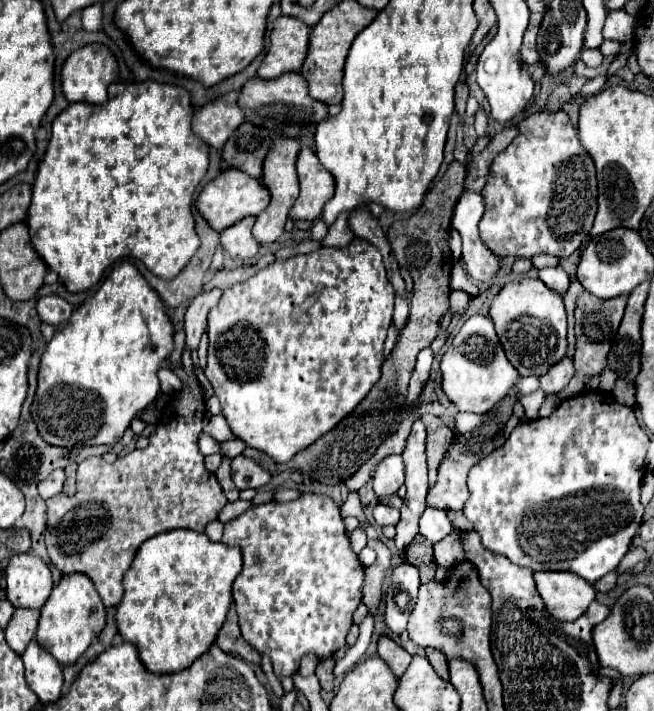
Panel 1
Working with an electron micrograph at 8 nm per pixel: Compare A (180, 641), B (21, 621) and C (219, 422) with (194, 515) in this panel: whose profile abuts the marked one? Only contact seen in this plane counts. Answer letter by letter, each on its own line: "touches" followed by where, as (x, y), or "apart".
A: touches (142, 544)
B: apart
C: touches (202, 422)

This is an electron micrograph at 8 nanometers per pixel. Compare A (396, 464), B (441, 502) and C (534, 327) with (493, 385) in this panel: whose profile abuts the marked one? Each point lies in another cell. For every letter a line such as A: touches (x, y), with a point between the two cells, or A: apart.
A: apart
B: touches (499, 402)
C: touches (503, 347)

